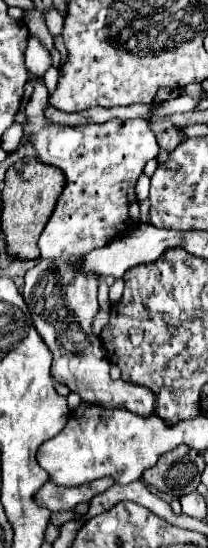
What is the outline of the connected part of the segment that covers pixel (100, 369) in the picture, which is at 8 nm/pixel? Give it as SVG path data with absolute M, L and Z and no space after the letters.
M81 257L57 261L39 259L37 265L25 275L25 303L31 311L33 323L37 325L41 339L53 353L51 377L59 383L65 383L73 393L79 393L85 403L119 407L141 417L155 415L157 397L153 395L153 391L141 385L125 383L123 379L111 381L109 377L109 361L105 357L101 339L91 333L93 317L99 311L97 287L101 277L97 277L97 273L81 273L81 269L77 269L79 259Z

